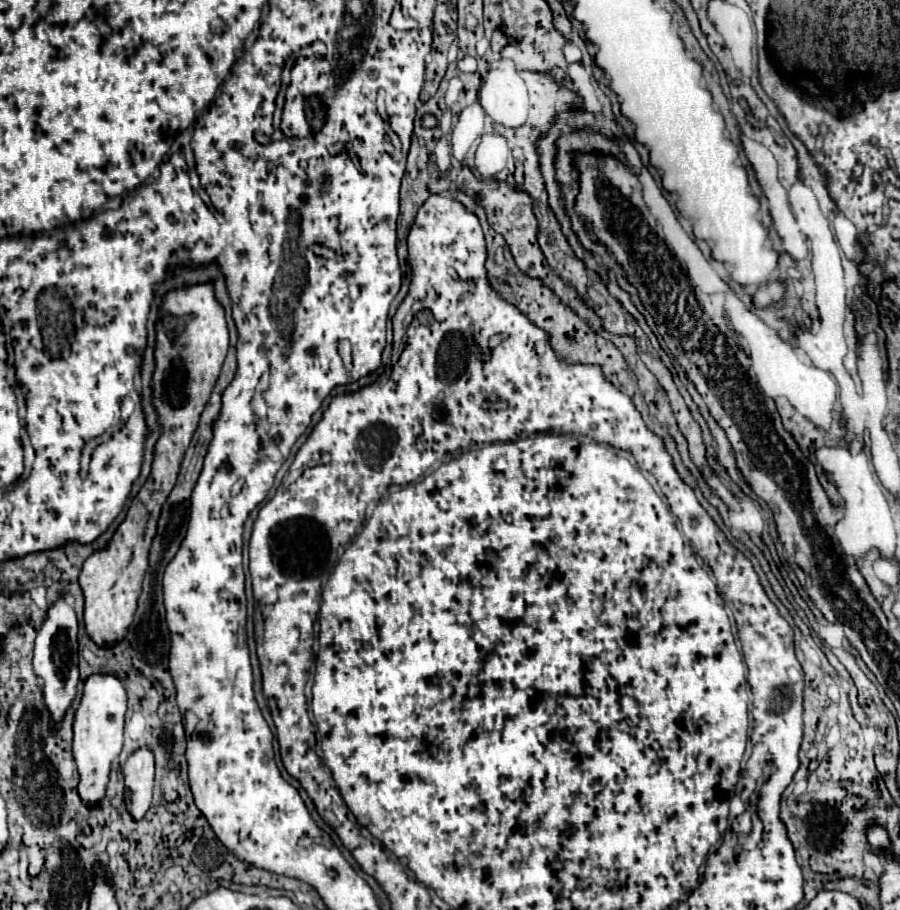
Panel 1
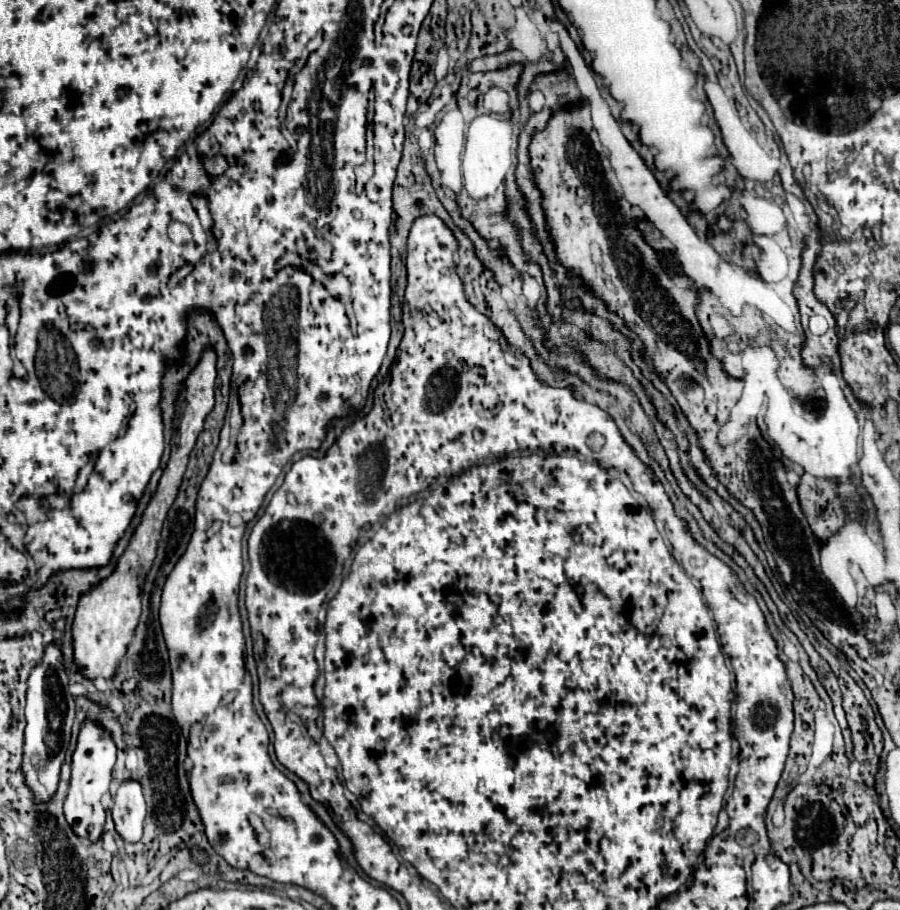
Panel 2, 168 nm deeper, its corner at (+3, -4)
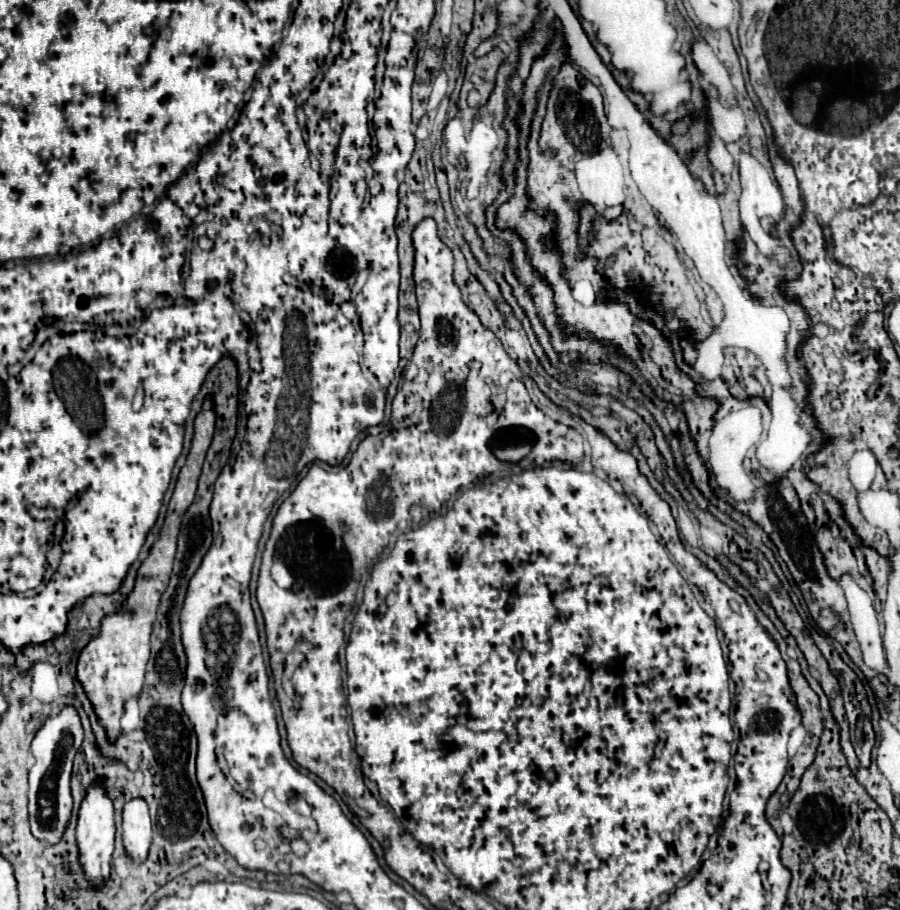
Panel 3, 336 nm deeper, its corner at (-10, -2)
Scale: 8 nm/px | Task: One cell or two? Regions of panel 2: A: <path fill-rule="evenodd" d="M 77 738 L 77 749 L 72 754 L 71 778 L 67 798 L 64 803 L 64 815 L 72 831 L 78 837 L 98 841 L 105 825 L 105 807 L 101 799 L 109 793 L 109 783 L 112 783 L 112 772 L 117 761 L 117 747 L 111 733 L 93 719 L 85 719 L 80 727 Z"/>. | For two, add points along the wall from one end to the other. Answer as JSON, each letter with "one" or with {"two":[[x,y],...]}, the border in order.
{"A":"one"}

